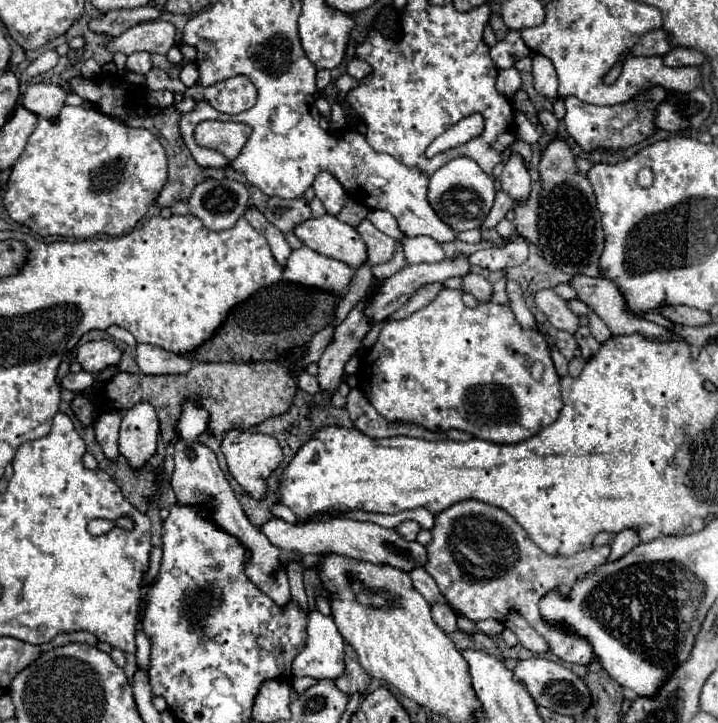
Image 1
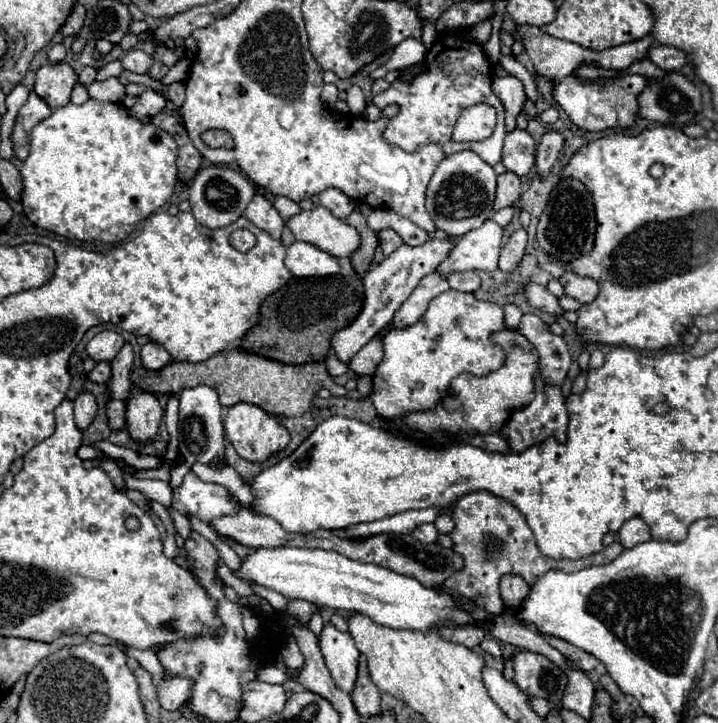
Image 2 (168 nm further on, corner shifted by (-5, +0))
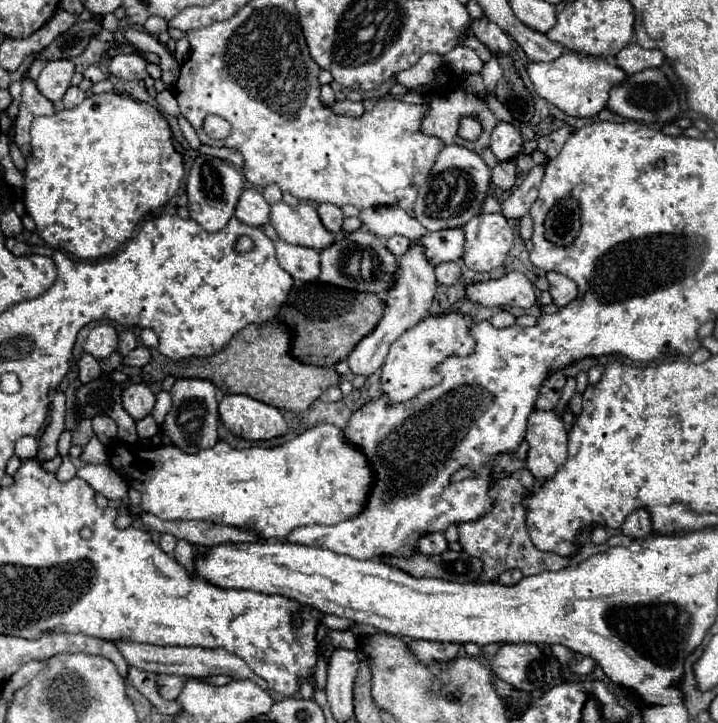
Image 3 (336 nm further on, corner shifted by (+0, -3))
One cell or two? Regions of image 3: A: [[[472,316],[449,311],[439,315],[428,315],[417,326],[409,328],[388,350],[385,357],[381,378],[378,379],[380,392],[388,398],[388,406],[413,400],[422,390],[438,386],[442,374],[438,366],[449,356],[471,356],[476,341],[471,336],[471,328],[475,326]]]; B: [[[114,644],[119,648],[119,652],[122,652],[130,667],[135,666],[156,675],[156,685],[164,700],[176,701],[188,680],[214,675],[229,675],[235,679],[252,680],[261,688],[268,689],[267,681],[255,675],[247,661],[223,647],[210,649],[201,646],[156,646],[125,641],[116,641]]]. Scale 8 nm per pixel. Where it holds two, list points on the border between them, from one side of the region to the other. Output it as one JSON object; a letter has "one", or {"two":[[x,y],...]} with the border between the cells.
{"A":"one","B":{"two":[[155,674],[163,672],[188,676],[191,679]]}}

